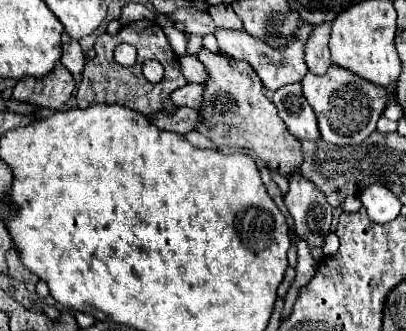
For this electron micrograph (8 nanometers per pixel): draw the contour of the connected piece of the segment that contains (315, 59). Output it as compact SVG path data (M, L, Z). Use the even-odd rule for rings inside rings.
M321 23L313 29L311 37L305 43L305 63L307 69L315 75L323 75L331 65L329 31L331 31L331 23Z

